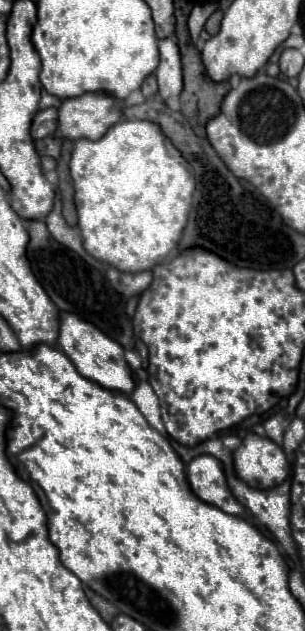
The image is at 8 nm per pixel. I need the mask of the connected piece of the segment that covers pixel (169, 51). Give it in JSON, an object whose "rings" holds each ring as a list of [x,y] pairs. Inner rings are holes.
{"rings":[[[161,39],[159,53],[161,53],[161,63],[159,63],[155,75],[157,75],[157,83],[159,83],[159,95],[167,101],[169,97],[179,95],[183,91],[181,59],[179,59],[179,49],[173,43],[173,39]]]}

